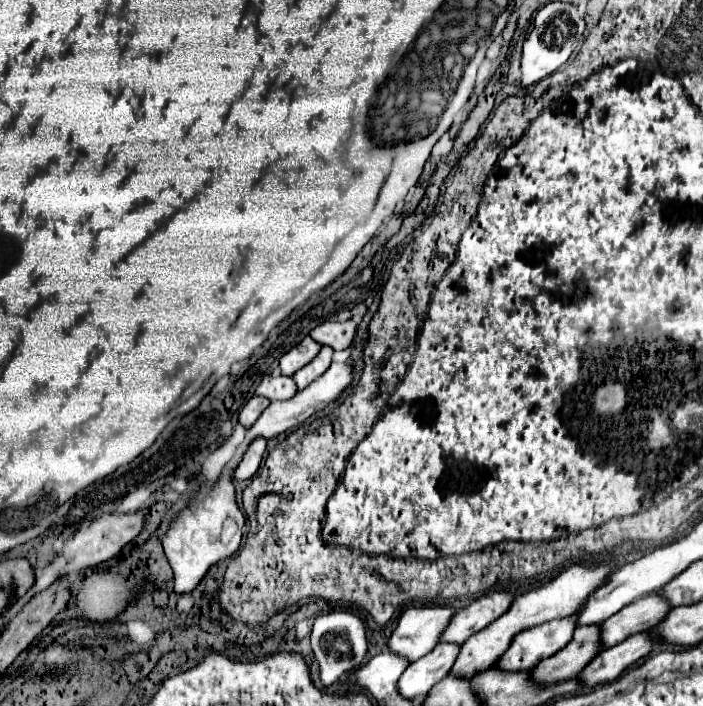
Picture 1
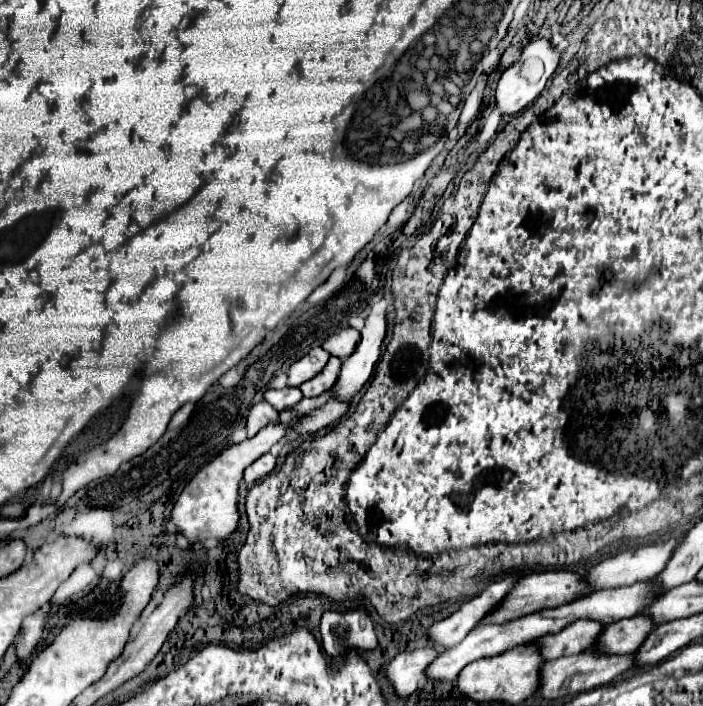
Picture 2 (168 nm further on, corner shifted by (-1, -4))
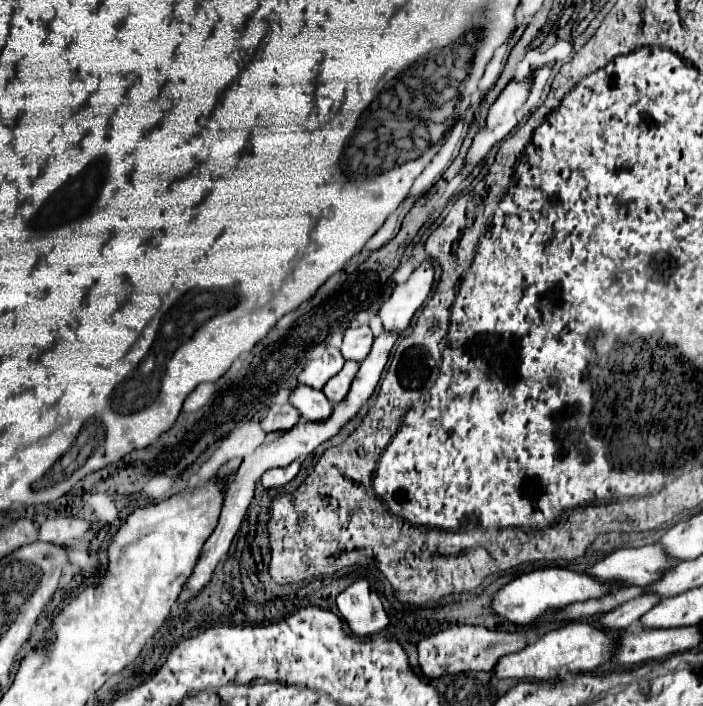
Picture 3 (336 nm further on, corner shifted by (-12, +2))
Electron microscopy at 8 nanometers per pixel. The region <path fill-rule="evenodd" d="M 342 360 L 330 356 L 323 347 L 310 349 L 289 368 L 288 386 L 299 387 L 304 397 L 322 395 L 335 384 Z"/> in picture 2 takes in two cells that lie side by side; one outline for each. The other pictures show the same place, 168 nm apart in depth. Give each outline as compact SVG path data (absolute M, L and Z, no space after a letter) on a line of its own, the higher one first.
M314 347L310 349L305 356L295 360L289 368L288 386L299 387L308 379L313 379L314 375L320 373L329 360L329 352L323 347Z
M329 356L327 364L325 364L320 373L314 375L313 379L308 379L308 381L299 385L299 390L302 391L303 396L313 397L322 395L322 392L330 389L330 386L335 384L335 380L337 380L341 364L341 359Z

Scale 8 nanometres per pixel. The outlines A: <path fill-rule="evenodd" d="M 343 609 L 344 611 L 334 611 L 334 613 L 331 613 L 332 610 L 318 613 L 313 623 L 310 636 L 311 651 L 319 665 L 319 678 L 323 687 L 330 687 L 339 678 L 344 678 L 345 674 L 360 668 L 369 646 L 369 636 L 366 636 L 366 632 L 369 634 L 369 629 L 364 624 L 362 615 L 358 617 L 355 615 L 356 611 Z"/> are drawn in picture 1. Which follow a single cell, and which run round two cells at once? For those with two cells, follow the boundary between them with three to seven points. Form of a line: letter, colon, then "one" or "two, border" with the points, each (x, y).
A: one

